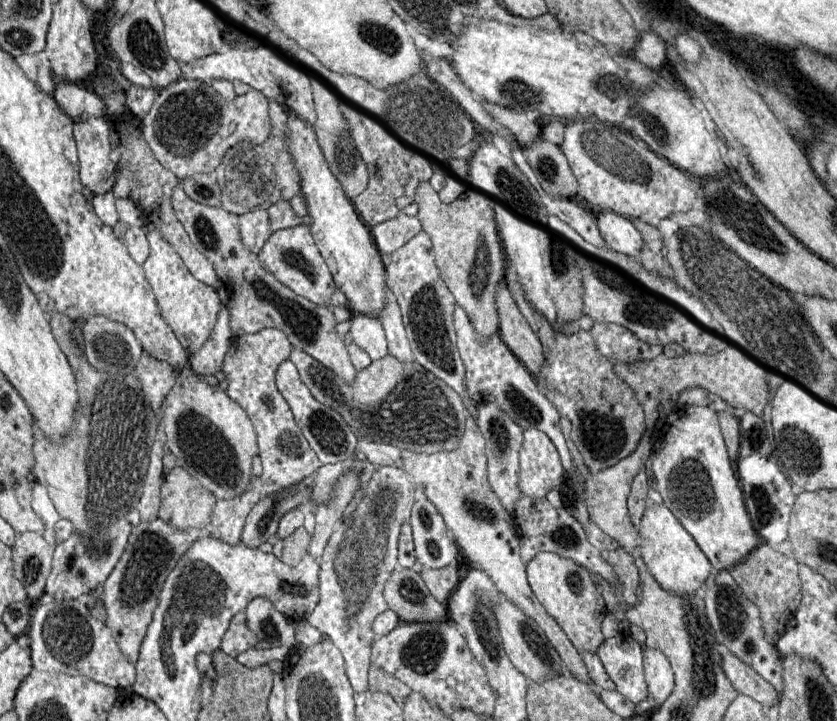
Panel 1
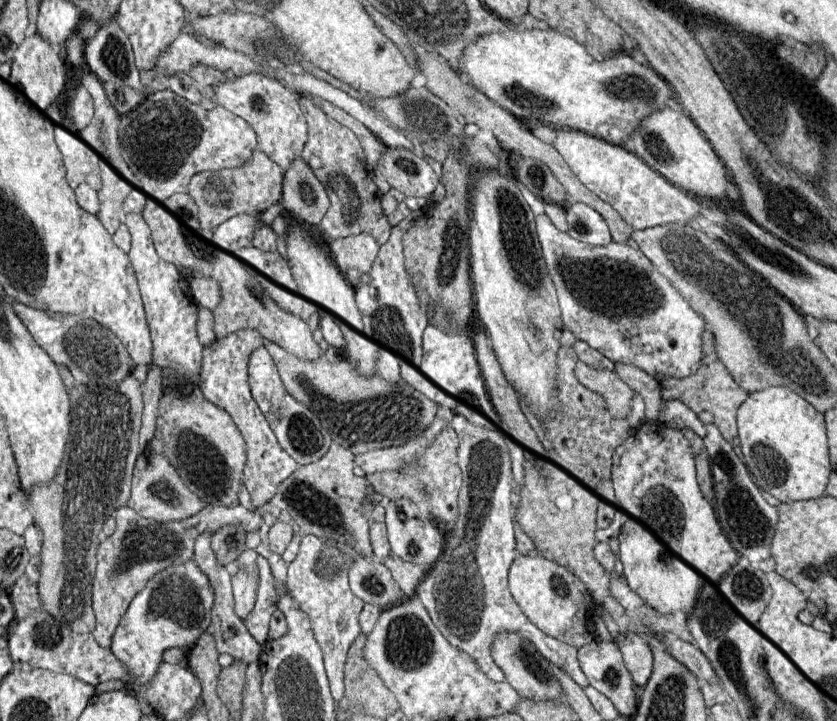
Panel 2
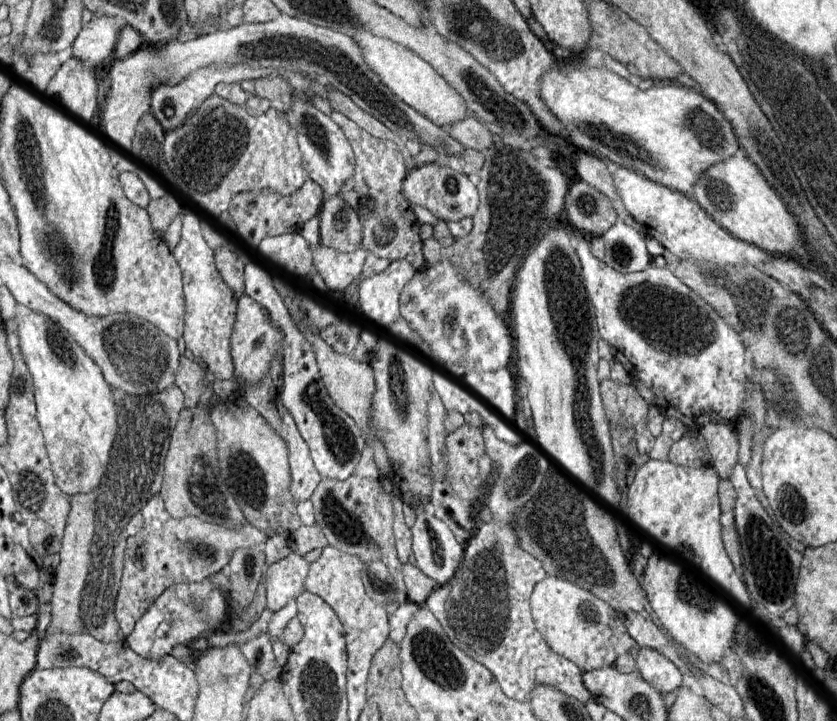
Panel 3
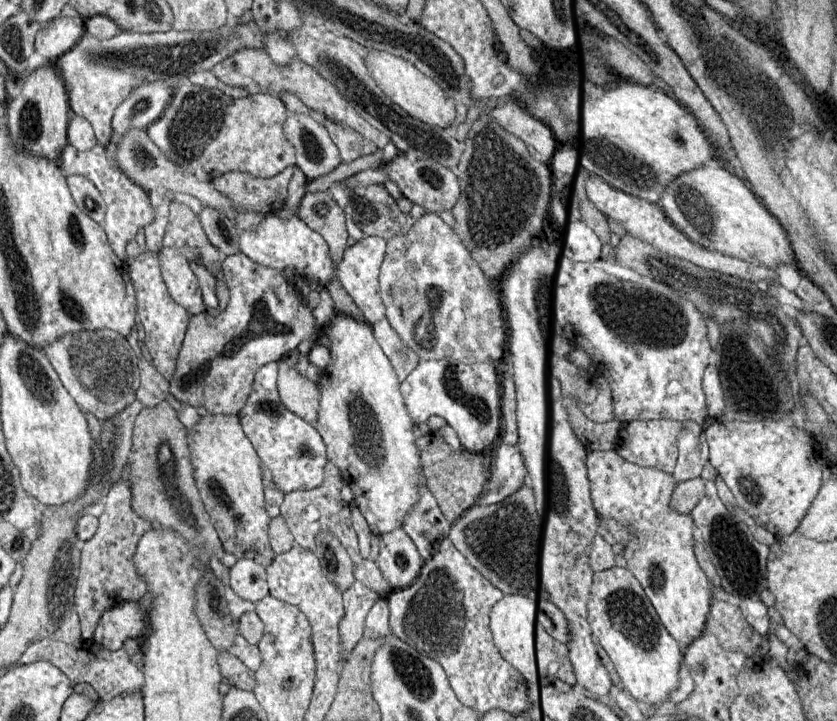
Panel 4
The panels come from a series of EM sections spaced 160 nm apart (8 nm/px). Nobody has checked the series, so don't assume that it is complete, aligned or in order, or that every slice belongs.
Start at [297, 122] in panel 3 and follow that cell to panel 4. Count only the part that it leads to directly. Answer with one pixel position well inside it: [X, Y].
[316, 155]

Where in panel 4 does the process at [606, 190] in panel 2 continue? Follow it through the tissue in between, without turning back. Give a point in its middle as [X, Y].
[645, 221]

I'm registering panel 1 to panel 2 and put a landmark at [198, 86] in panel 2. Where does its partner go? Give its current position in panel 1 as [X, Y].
[234, 69]

